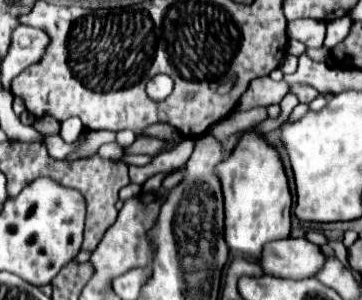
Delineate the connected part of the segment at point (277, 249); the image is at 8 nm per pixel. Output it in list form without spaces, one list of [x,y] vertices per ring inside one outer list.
[[[287,238],[267,244],[263,250],[261,268],[271,276],[305,280],[315,278],[325,262],[327,258],[321,248],[307,238]]]

